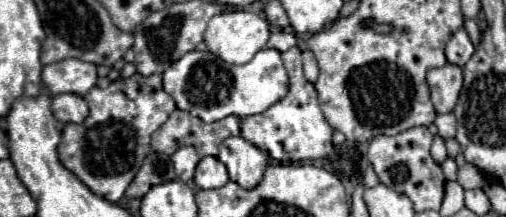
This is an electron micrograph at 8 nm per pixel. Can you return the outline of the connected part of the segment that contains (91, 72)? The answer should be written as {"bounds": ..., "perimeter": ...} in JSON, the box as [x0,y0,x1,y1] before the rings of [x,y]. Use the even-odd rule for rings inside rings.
{"bounds":[43,59,97,95],"perimeter":[[[63,59],[43,67],[43,83],[49,87],[53,95],[87,95],[87,91],[97,83],[97,67],[81,59]]]}

